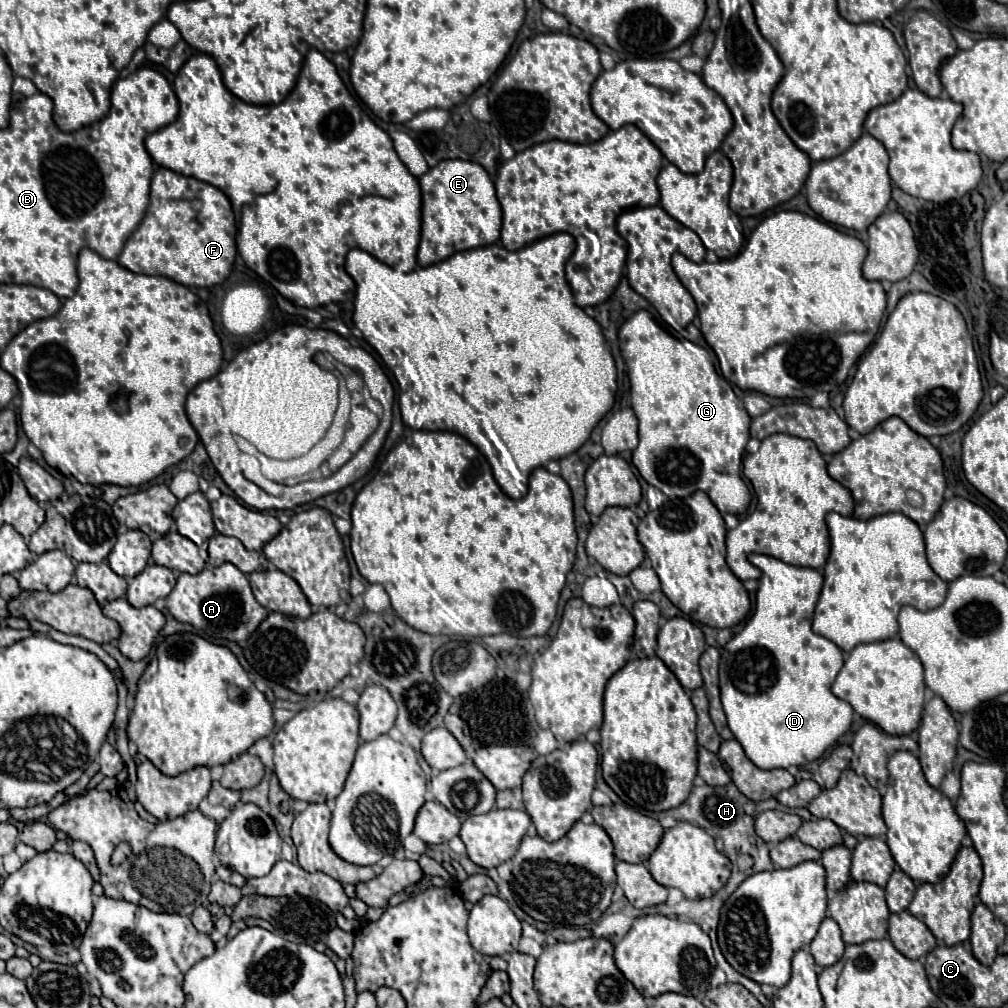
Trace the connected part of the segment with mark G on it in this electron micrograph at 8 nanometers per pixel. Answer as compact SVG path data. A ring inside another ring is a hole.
M638 310L618 332L620 350L630 378L632 410L638 418L640 442L632 452L632 462L640 476L664 492L668 498L686 498L702 490L716 504L720 514L744 514L750 506L750 490L740 476L743 456L750 434L751 417L730 382L718 376L708 350L688 340L674 338L662 330L646 310Z

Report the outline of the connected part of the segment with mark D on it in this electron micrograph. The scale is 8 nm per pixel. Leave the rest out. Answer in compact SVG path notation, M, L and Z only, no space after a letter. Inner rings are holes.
M750 554L748 560L762 570L756 592L756 608L748 624L726 646L720 664L722 706L728 718L728 728L740 742L748 758L762 770L804 766L820 758L852 724L852 706L836 698L830 686L844 664L842 650L824 636L812 632L812 614L822 590L822 574L814 568L800 568L780 562L764 554Z

